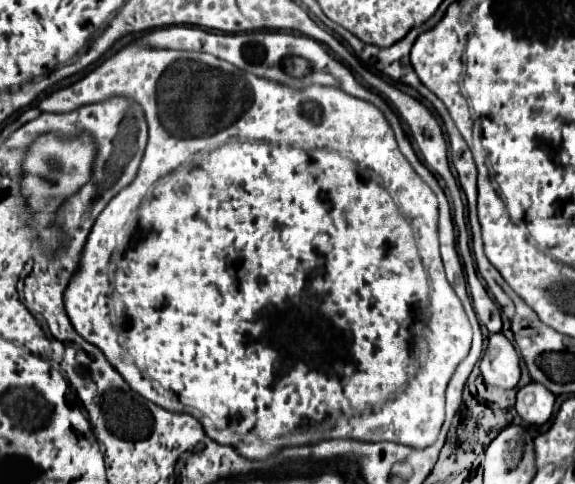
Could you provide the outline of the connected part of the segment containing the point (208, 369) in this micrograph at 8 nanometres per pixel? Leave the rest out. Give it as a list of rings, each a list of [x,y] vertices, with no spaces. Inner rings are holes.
[[[126,45],[124,49],[120,49],[116,55],[112,55],[110,59],[106,59],[104,63],[100,63],[96,69],[92,69],[84,79],[80,79],[78,83],[64,87],[64,89],[56,89],[54,93],[50,93],[46,99],[40,101],[40,109],[48,111],[48,113],[68,113],[74,109],[80,109],[84,105],[90,103],[98,103],[98,101],[106,101],[110,97],[126,97],[132,99],[136,103],[140,103],[140,107],[144,109],[146,115],[146,123],[148,123],[148,145],[138,169],[136,179],[124,187],[108,205],[106,209],[100,213],[100,217],[96,219],[86,245],[82,249],[80,255],[80,263],[78,269],[74,271],[66,291],[64,291],[64,309],[66,315],[72,323],[72,327],[76,329],[76,333],[86,339],[88,343],[96,345],[104,357],[108,359],[108,363],[124,377],[124,381],[142,397],[146,397],[152,403],[158,403],[160,407],[174,411],[174,413],[188,413],[194,419],[200,419],[200,423],[204,425],[204,431],[208,437],[212,437],[214,441],[218,441],[220,445],[230,445],[234,447],[242,457],[248,459],[268,459],[270,455],[278,453],[284,447],[302,447],[302,445],[314,445],[318,441],[326,441],[326,439],[356,439],[356,441],[364,441],[364,443],[378,443],[378,441],[392,441],[392,443],[400,443],[406,447],[416,447],[422,449],[426,445],[436,443],[440,427],[444,423],[444,391],[446,385],[454,373],[454,369],[458,367],[458,363],[468,355],[472,343],[472,327],[468,315],[462,309],[462,303],[458,299],[458,295],[452,291],[452,285],[446,277],[446,267],[442,261],[442,253],[440,253],[440,201],[438,197],[432,193],[432,189],[420,179],[420,175],[416,175],[416,171],[412,171],[412,165],[404,159],[404,155],[400,155],[398,143],[394,139],[394,131],[392,127],[388,127],[388,121],[384,119],[384,113],[362,99],[356,99],[336,87],[324,87],[324,85],[308,85],[302,89],[292,89],[292,87],[284,87],[282,83],[270,81],[270,79],[260,79],[258,75],[252,75],[248,71],[238,71],[232,63],[228,61],[220,61],[214,55],[208,53],[188,53],[188,51],[172,51],[172,49],[148,49],[148,47],[138,47],[138,45]],[[236,79],[246,79],[242,85],[242,91],[236,85]],[[334,215],[340,215],[338,225],[334,223]],[[268,313],[304,313],[304,315],[268,315]],[[130,359],[136,365],[136,369],[130,369]]]

